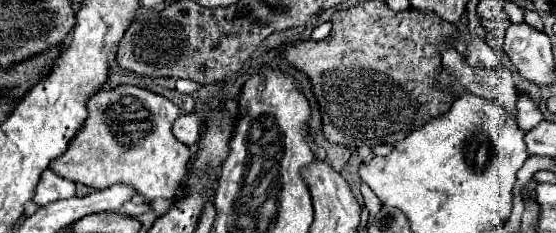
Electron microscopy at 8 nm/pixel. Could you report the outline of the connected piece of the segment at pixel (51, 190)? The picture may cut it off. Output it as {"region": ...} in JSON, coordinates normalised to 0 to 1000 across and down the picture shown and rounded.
{"region":[[[83,725],[72,760],[72,785],[65,803],[65,837],[61,837],[61,871],[65,880],[86,880],[94,863],[104,863],[104,854],[122,854],[122,845],[133,845],[133,820],[137,820],[137,794],[119,777],[115,760],[104,760],[94,725]]]}

